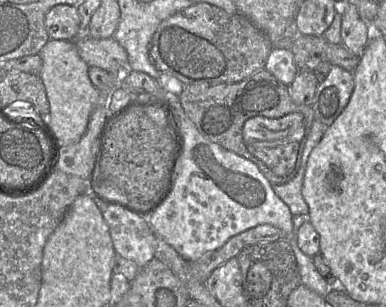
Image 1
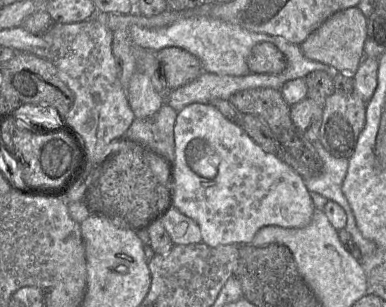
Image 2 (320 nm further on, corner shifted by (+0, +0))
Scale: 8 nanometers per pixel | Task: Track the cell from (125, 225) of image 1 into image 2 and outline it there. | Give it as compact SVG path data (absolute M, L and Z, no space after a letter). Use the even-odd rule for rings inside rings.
M175 207L161 220L174 246L189 245L202 242L199 225L182 214Z

